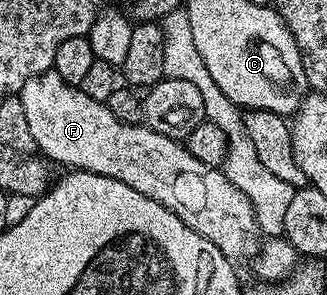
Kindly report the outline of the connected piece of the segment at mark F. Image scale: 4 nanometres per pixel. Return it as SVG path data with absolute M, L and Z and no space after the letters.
M53 69L29 79L21 89L20 98L24 114L28 116L28 130L32 132L35 148L51 164L59 163L66 167L62 169L87 171L124 181L124 185L136 189L136 193L144 193L144 197L152 197L152 201L176 213L176 217L180 217L188 229L212 241L212 245L216 245L216 249L220 249L220 253L224 253L231 261L253 260L259 254L260 232L254 207L249 197L236 189L232 181L228 181L221 167L213 167L200 161L200 157L192 157L192 153L188 153L188 149L179 140L169 139L164 133L156 133L145 125L126 124L118 120L106 103L88 97L81 86L64 81L64 77L57 75Z

